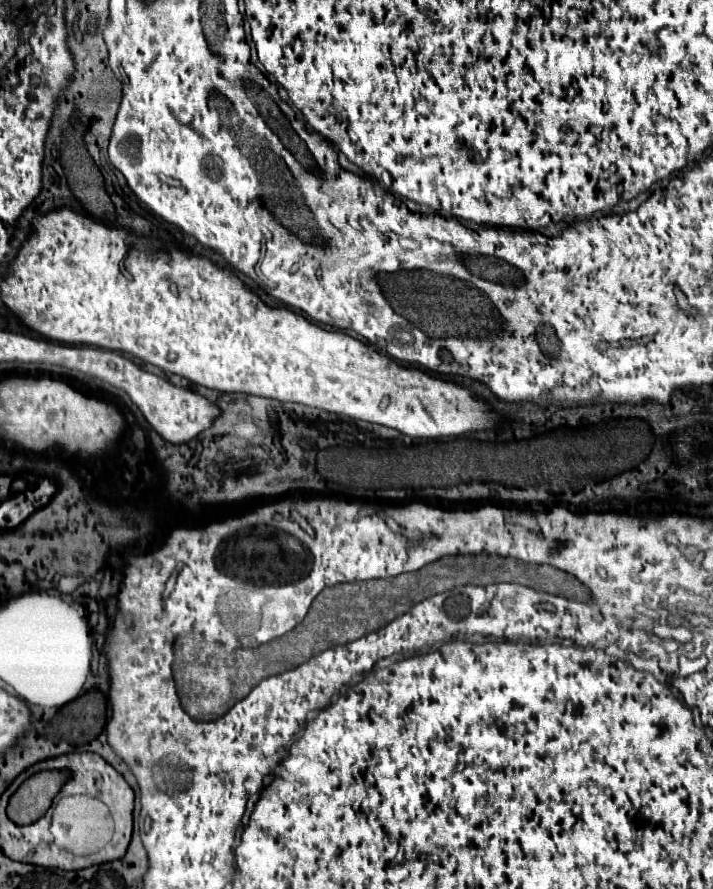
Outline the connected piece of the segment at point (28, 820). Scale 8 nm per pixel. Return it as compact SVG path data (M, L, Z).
M41 771L23 781L23 785L11 795L7 805L7 815L17 825L31 825L45 815L53 797L61 789L65 773Z

